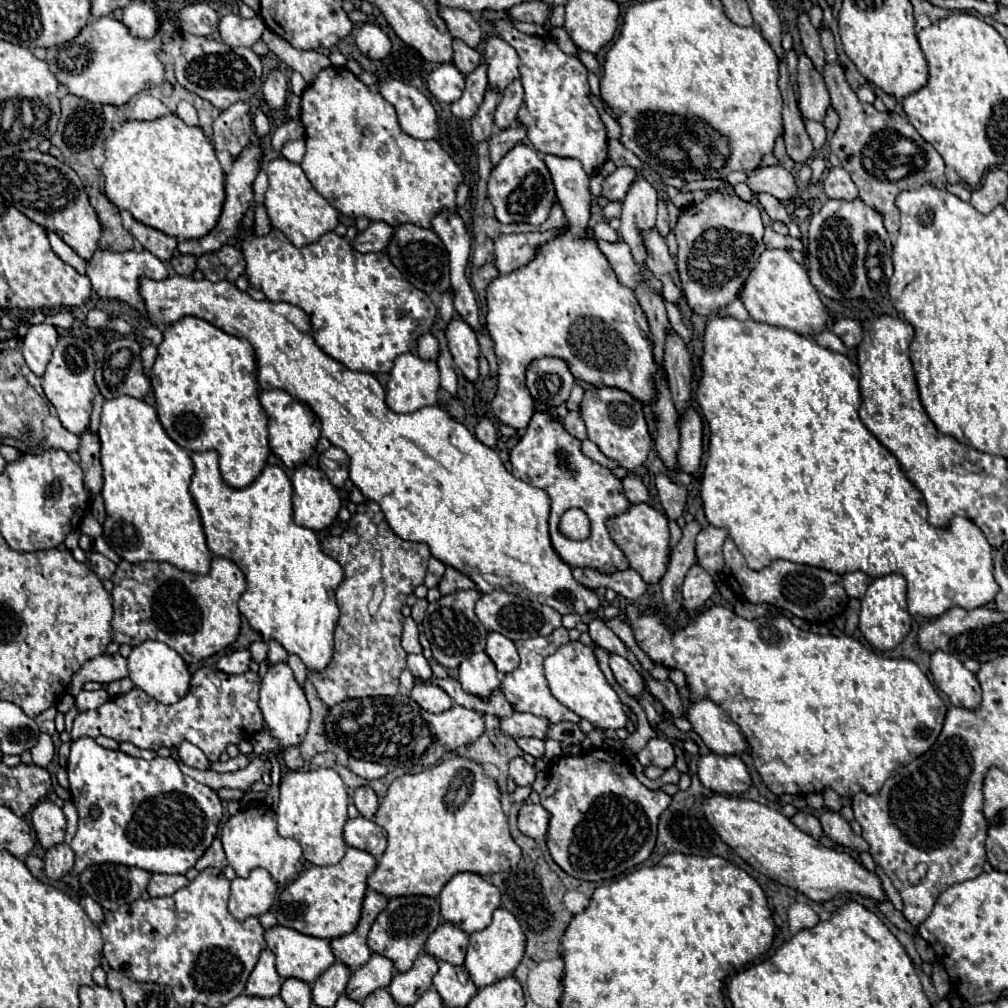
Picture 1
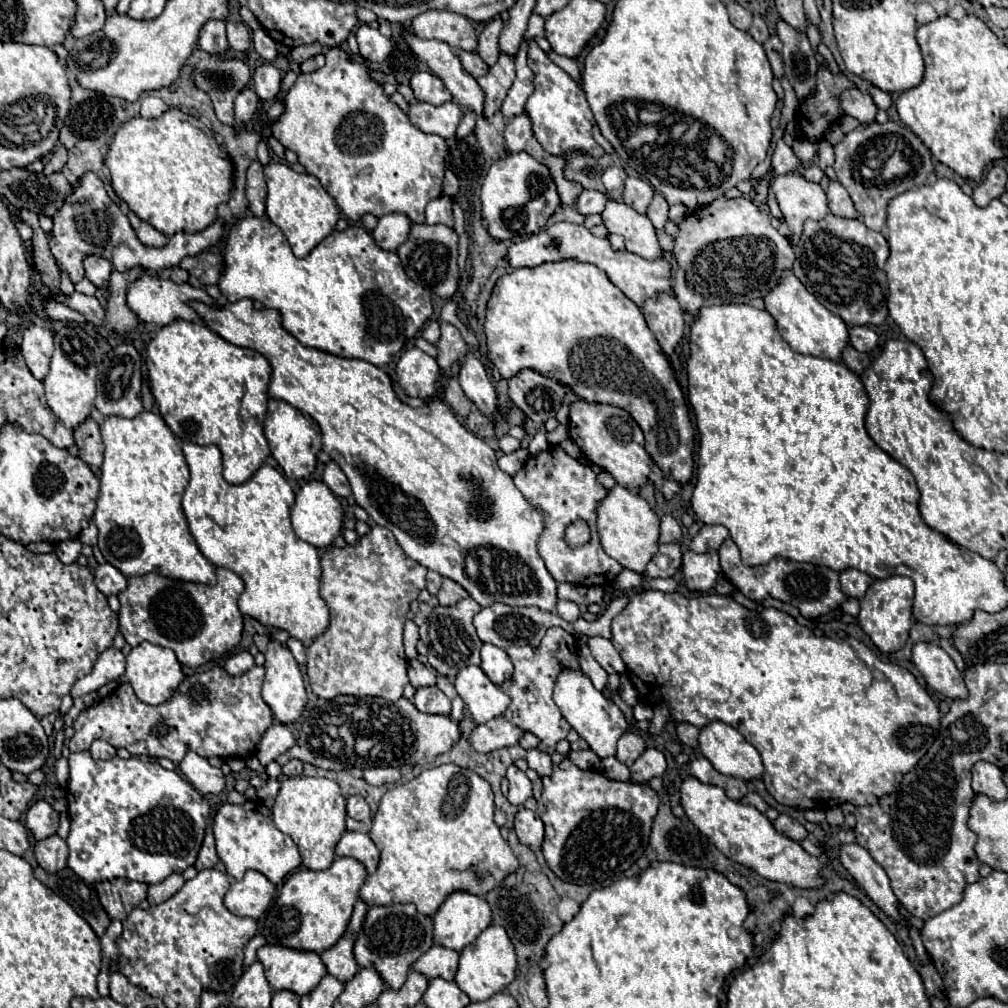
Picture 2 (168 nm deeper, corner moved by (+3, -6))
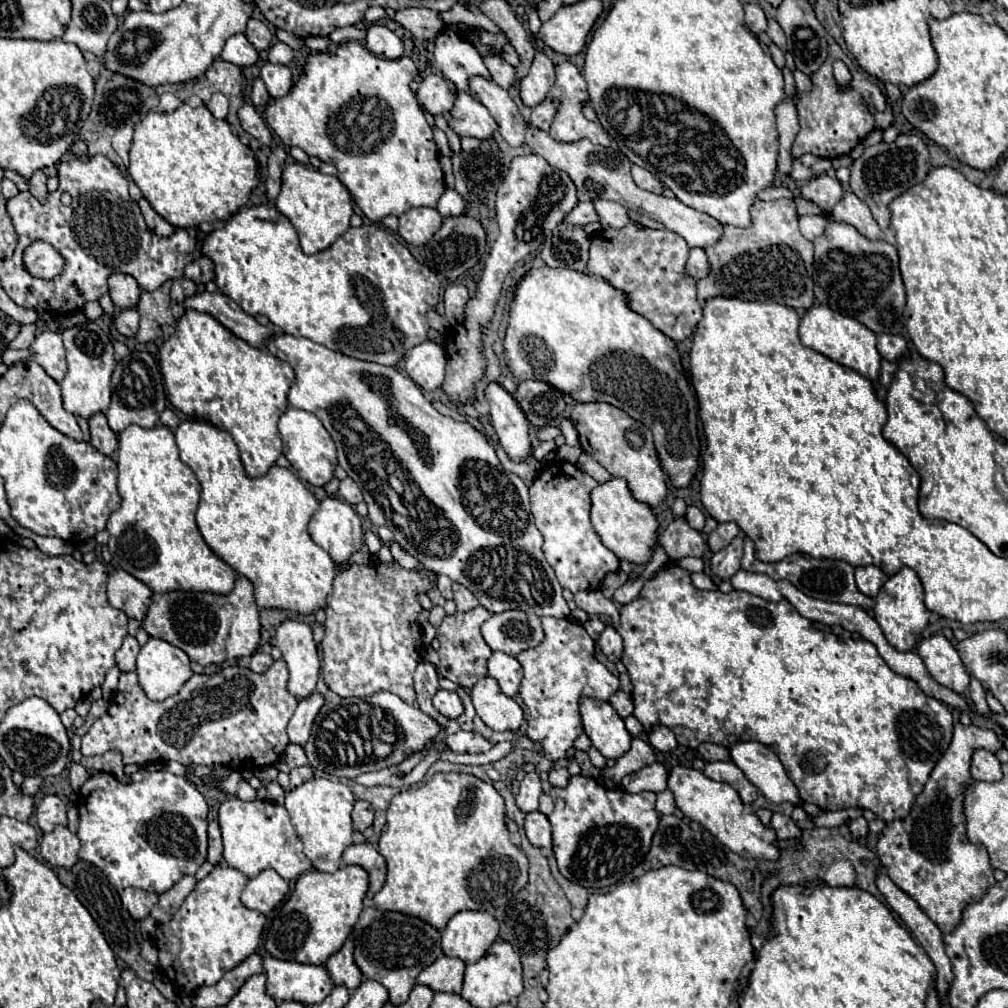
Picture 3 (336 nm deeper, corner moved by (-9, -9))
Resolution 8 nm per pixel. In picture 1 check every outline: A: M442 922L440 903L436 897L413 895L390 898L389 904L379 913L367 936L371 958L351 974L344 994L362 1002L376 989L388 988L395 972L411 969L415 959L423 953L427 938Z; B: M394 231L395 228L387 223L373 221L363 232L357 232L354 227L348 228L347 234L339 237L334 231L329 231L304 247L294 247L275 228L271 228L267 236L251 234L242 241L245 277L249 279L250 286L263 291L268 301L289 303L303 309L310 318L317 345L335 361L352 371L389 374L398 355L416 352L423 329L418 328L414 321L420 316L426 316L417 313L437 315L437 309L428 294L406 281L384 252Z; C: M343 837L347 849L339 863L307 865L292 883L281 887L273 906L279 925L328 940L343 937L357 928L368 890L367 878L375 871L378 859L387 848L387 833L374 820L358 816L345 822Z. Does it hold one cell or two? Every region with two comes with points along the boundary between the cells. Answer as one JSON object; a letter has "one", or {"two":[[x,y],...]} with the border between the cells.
{"A":{"two":[[372,953],[384,954],[393,963],[395,971]]},"B":{"two":[[358,232],[349,241],[349,244],[355,250],[363,253],[383,252]]},"C":{"two":[[347,846],[366,850],[377,860]]}}

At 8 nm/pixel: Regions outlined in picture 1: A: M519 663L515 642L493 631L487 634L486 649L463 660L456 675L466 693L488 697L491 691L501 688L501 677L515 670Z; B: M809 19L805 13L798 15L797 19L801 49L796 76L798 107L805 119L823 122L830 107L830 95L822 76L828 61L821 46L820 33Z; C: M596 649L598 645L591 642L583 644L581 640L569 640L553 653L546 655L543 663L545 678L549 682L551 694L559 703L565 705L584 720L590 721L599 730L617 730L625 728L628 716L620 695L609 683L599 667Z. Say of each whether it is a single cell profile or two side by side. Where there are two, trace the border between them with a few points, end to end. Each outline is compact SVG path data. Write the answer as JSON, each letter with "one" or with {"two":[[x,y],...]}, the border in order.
{"A":{"two":[[484,649],[493,663],[500,677]]},"B":{"two":[[801,51],[806,54],[814,68],[821,74]]},"C":"one"}

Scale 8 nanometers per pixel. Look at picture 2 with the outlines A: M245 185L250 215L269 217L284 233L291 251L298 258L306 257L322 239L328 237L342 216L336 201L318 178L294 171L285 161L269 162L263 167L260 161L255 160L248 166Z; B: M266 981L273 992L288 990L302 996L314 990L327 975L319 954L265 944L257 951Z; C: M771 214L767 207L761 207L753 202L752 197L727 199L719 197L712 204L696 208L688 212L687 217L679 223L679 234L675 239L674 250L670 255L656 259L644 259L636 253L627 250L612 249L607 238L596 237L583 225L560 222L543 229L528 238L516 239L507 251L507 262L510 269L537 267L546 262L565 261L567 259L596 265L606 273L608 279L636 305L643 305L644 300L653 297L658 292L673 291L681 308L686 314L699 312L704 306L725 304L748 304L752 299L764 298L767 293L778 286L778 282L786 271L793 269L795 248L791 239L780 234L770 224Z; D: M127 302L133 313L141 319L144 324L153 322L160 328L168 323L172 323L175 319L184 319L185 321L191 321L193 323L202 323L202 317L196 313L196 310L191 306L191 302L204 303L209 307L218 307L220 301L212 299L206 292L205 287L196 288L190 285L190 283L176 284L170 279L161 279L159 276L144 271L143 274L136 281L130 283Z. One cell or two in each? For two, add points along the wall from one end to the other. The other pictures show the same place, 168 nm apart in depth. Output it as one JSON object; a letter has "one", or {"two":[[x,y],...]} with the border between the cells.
{"A":{"two":[[265,167],[263,169],[266,184],[265,214]]},"B":"one","C":{"two":[[671,256],[674,265],[671,290]]},"D":"one"}

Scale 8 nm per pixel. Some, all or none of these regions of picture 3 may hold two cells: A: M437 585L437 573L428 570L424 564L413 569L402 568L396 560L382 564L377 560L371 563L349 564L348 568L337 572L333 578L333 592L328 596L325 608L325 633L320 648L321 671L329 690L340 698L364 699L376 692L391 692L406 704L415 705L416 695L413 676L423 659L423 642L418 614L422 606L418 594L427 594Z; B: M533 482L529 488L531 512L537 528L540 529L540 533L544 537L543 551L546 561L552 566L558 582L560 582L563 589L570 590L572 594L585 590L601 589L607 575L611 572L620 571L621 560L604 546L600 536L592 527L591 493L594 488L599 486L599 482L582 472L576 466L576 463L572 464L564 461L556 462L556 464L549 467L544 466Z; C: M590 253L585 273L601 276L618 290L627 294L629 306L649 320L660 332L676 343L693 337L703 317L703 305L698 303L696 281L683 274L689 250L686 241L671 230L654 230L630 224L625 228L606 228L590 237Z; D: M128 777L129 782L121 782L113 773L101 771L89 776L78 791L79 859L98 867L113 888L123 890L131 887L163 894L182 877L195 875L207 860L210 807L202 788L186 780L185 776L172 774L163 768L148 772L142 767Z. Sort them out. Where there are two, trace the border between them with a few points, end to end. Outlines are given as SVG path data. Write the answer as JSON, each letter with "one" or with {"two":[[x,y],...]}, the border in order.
{"A":"one","B":"one","C":"one","D":"one"}

